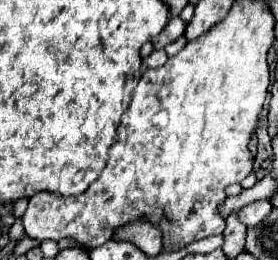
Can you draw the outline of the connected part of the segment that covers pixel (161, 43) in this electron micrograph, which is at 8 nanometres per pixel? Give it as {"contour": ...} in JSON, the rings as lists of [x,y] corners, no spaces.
{"contour":[[[171,17],[165,31],[161,35],[157,35],[157,49],[165,49],[165,45],[177,41],[183,33],[185,33],[187,23],[181,17]]]}

